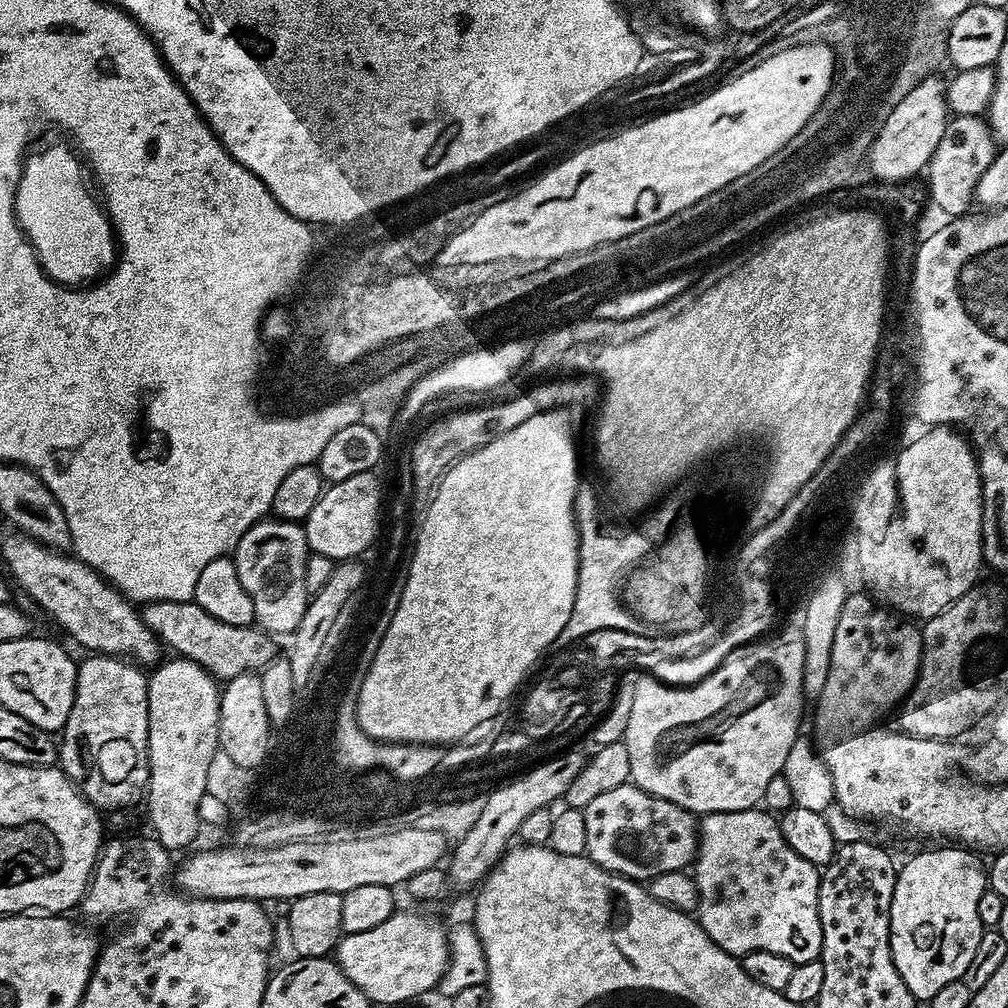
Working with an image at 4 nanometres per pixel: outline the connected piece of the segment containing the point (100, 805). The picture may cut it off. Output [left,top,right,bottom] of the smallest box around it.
[58,654,149,810]

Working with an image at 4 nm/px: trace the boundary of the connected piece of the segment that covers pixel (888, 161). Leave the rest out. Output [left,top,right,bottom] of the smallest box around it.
[866,78,950,184]

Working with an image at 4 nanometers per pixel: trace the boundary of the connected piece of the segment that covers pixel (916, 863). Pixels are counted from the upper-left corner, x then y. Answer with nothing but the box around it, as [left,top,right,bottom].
[890,846,986,1002]

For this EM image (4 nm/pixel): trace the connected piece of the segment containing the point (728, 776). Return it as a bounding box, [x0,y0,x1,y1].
[623,627,806,814]

